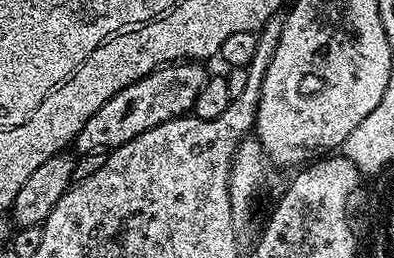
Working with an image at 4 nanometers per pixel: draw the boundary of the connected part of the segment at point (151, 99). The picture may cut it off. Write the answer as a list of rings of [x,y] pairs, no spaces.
[[[176,62],[164,64],[145,78],[133,82],[133,86],[125,86],[77,134],[73,142],[76,153],[82,154],[103,149],[119,148],[125,142],[133,142],[137,134],[145,134],[145,130],[153,130],[153,126],[161,126],[161,122],[169,122],[178,116],[186,116],[195,107],[197,94],[201,94],[201,86],[205,86],[209,75],[208,69],[202,68],[199,62]]]

